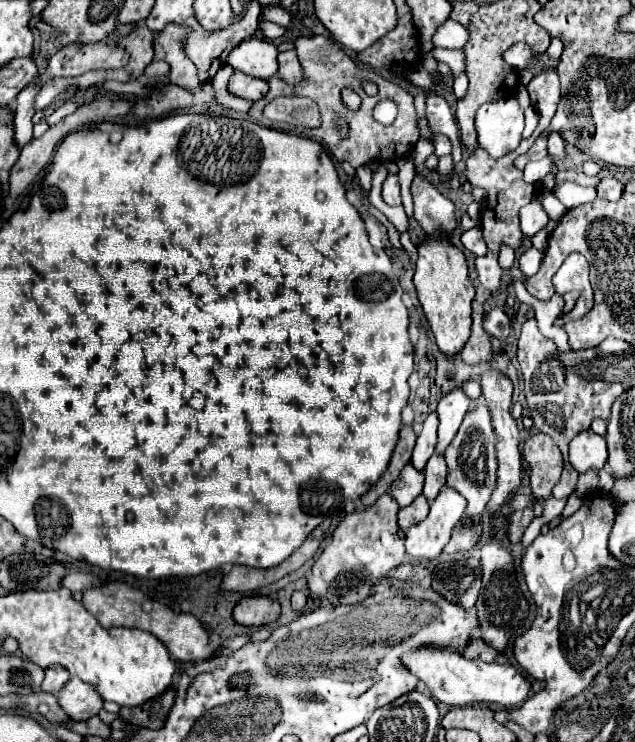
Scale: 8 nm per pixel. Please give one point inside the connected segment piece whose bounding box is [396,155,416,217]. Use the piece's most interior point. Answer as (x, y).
(406, 171)

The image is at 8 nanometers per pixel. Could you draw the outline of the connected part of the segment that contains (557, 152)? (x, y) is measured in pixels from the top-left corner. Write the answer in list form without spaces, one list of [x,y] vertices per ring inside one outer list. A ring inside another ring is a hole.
[[[548,133],[548,155],[554,159],[564,159],[564,139],[560,133]]]

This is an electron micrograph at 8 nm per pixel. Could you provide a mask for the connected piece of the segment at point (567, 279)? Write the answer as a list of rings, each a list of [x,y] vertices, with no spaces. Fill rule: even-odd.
[[[580,253],[568,255],[568,259],[562,263],[558,273],[554,275],[554,288],[559,294],[578,291],[580,295],[573,310],[559,316],[554,326],[560,328],[570,321],[579,320],[591,310],[594,303],[594,292],[590,279],[588,279],[588,261],[584,255]]]

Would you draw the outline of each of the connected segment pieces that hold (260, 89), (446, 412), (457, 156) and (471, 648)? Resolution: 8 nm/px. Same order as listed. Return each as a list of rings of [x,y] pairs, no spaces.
[[[234,71],[234,75],[228,81],[228,91],[232,95],[236,95],[236,97],[258,101],[258,99],[266,97],[266,93],[268,93],[268,81],[256,79],[256,77],[248,77],[244,73]]]
[[[462,387],[452,389],[448,395],[444,395],[438,403],[438,415],[440,415],[440,427],[438,427],[438,445],[436,451],[444,453],[444,449],[448,447],[448,443],[454,439],[464,415],[470,409],[470,399],[468,395],[464,395]]]
[[[428,95],[428,99],[426,99],[426,119],[436,133],[450,137],[453,145],[451,152],[453,162],[460,162],[463,159],[463,146],[460,143],[460,137],[458,137],[458,125],[456,125],[456,121],[452,123],[452,111],[450,111],[444,97]]]
[[[468,639],[468,647],[464,649],[464,657],[466,659],[482,659],[492,663],[498,657],[498,651],[488,647],[482,639]]]

